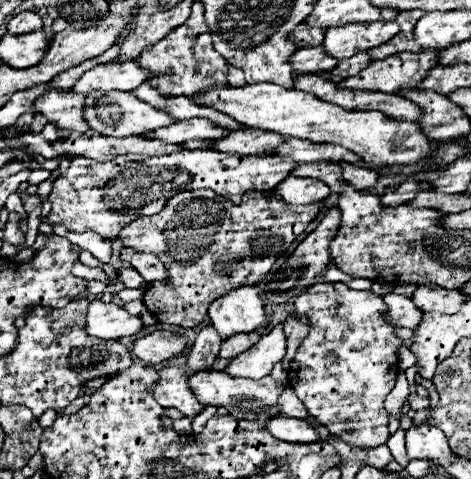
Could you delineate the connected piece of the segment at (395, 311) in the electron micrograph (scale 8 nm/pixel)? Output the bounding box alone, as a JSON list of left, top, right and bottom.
[383,294,423,328]

